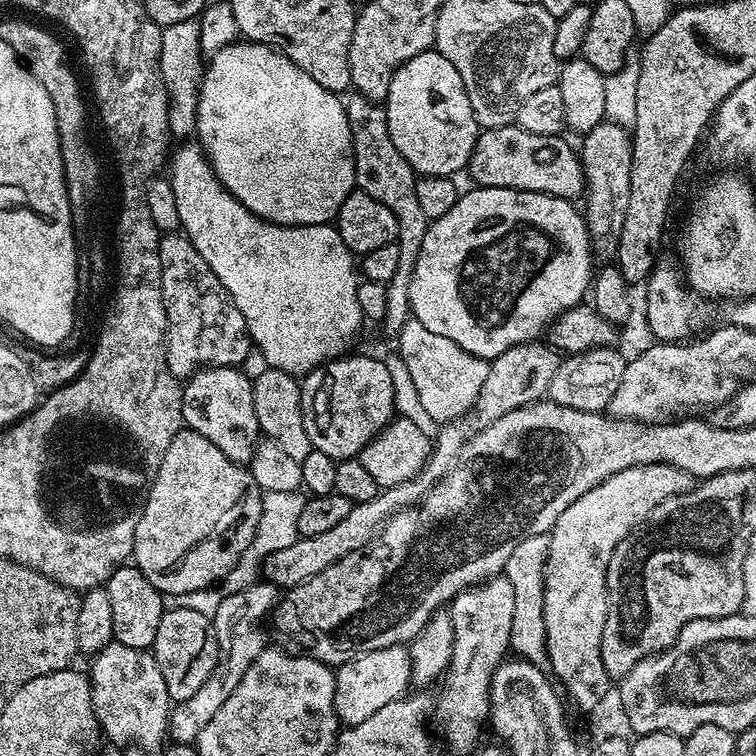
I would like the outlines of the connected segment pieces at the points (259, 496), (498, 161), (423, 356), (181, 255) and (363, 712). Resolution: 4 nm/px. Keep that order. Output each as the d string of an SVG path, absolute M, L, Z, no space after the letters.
M191 430L180 431L170 442L168 451L164 453L162 466L158 466L158 470L152 477L152 483L148 490L148 501L144 504L144 512L138 518L138 526L134 530L134 546L132 547L131 559L134 561L135 568L138 569L161 594L165 592L180 594L184 591L193 591L198 588L210 587L219 583L228 575L230 569L239 562L240 555L250 546L250 542L258 530L258 522L262 518L263 501L264 492L258 486L258 482L254 482L251 471L249 471L245 465L235 464L230 458L226 458L226 454L222 454L222 450L218 450L218 446L214 446L209 440L202 438L202 434Z
M485 128L476 137L472 157L468 160L467 175L476 179L481 188L516 188L519 192L546 192L550 196L563 196L575 201L586 192L584 166L577 149L564 141L563 135L543 136L526 130Z
M414 318L404 323L398 340L400 360L408 371L408 380L416 391L416 400L420 403L421 410L430 419L437 420L437 425L440 426L467 417L475 409L482 382L486 382L489 361L462 350L462 346L450 342L450 338L434 334L434 330L426 330L426 326L422 326L422 322Z
M164 234L160 238L160 293L164 295L164 309L168 327L164 330L164 357L170 374L177 378L187 378L199 368L231 368L243 365L248 356L250 337L244 315L232 300L232 296L222 286L222 282L210 270L206 258L187 236L183 234Z
M395 644L389 648L360 652L357 656L351 656L345 664L335 669L335 673L336 714L340 717L341 725L351 726L382 710L386 702L394 702L405 695L412 678L412 663L407 647Z

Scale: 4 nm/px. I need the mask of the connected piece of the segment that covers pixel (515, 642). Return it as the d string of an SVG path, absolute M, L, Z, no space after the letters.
M527 535L520 540L514 551L507 558L503 575L510 578L510 586L514 593L514 613L513 621L510 626L510 648L513 653L521 660L529 660L531 664L543 665L548 655L546 646L546 618L545 618L545 559L548 556L549 535Z

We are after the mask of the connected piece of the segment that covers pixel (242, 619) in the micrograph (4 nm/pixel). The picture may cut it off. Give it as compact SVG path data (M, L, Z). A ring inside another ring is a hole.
M267 582L248 584L238 594L230 594L222 598L217 612L212 616L212 625L216 631L218 642L218 658L214 670L210 670L210 678L202 682L202 686L190 698L179 701L171 709L168 717L168 736L180 744L192 744L196 736L210 722L214 714L218 714L222 702L234 694L234 686L242 682L242 674L250 670L254 658L264 651L266 641L264 632L260 629L260 620L269 619L270 613L278 603L278 588Z

